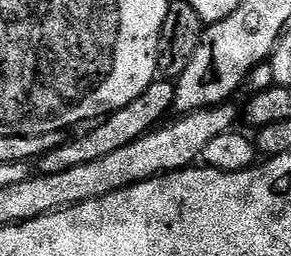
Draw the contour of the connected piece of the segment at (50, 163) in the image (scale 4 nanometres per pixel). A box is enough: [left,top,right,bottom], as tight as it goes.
[43,78,177,172]

